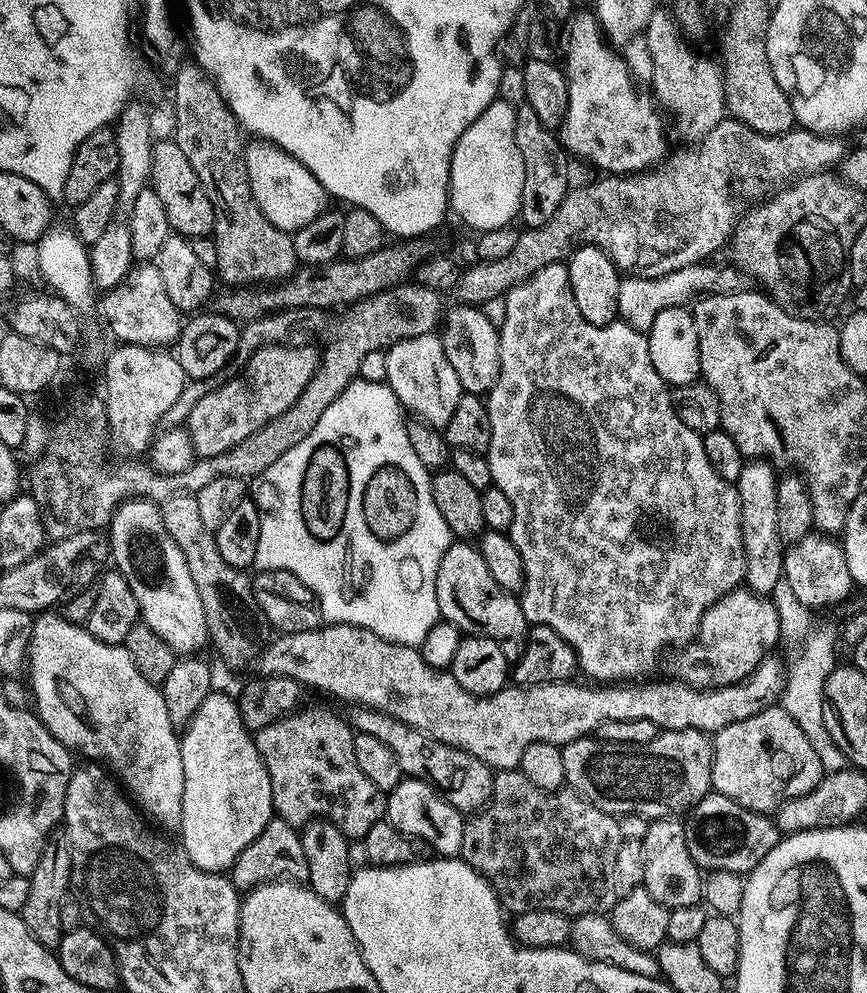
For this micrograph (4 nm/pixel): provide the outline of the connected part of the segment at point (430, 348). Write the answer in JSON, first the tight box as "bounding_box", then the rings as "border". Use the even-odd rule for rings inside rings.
{"bounding_box":[386,332,462,429],"border":[[[428,332],[420,337],[406,338],[387,349],[386,387],[394,390],[399,407],[405,413],[413,412],[417,421],[428,424],[432,428],[443,429],[450,422],[458,407],[458,398],[462,389],[458,382],[458,374],[454,374],[454,366],[450,366],[450,358],[442,346],[439,335]]]}

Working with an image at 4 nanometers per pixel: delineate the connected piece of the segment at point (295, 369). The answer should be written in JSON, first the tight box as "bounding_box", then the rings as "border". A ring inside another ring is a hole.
{"bounding_box":[186,344,318,458],"border":[[[269,344],[262,347],[248,360],[242,374],[236,375],[224,385],[218,386],[206,398],[194,406],[188,415],[186,425],[194,454],[198,458],[214,458],[226,454],[238,442],[250,438],[266,422],[278,418],[304,391],[318,363],[318,352],[315,348],[290,348],[284,344]]]}

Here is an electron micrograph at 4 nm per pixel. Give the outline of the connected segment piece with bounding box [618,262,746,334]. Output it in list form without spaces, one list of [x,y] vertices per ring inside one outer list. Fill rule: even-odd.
[[[716,262],[691,264],[682,266],[682,270],[674,270],[670,274],[661,276],[634,276],[629,275],[621,279],[618,286],[618,316],[625,324],[634,330],[647,333],[654,326],[654,318],[662,314],[662,310],[682,308],[691,305],[702,296],[717,296],[731,292],[743,292],[746,280],[735,267],[719,268]]]

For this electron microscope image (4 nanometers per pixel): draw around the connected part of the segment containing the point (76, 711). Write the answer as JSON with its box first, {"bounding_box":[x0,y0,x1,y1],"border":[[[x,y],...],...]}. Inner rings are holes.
{"bounding_box":[29,610,184,829],"border":[[[49,610],[32,621],[29,663],[32,690],[36,694],[34,711],[48,727],[48,733],[73,753],[81,752],[84,755],[81,757],[111,769],[149,821],[157,820],[161,829],[179,829],[184,793],[180,736],[170,722],[170,714],[166,714],[166,702],[159,687],[146,682],[146,678],[138,674],[138,666],[134,666],[128,651],[121,645],[107,644],[94,638],[87,627],[72,624],[63,615]]]}

